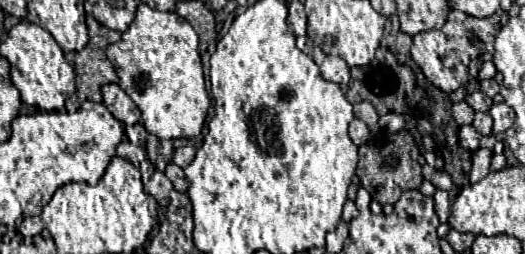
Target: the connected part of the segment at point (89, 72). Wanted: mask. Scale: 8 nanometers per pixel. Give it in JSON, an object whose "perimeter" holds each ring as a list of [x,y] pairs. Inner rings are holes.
{"perimeter":[[[87,16],[89,42],[81,52],[75,52],[77,92],[67,100],[67,110],[75,112],[85,100],[101,102],[101,86],[118,83],[113,64],[105,56],[105,48],[121,39],[121,33],[101,26],[93,16]]]}

